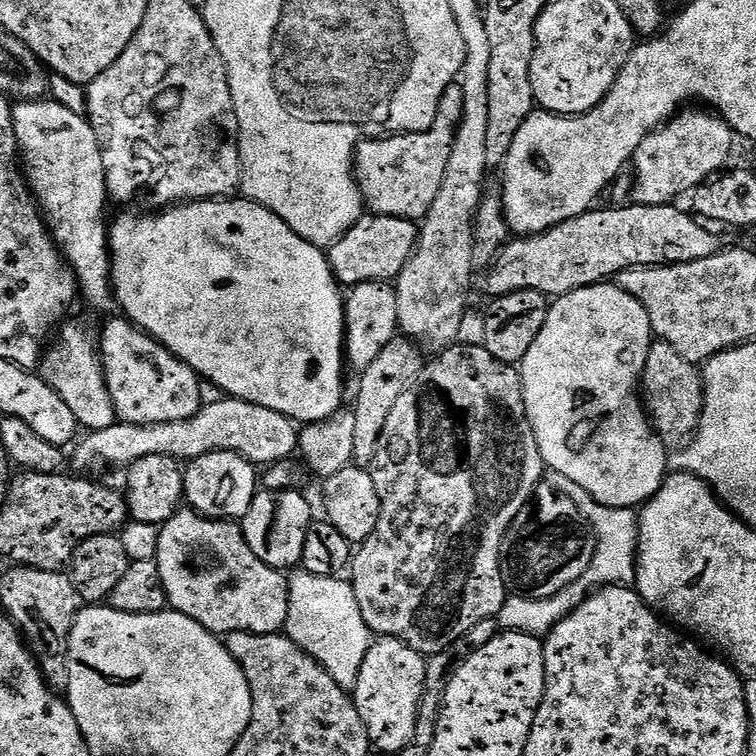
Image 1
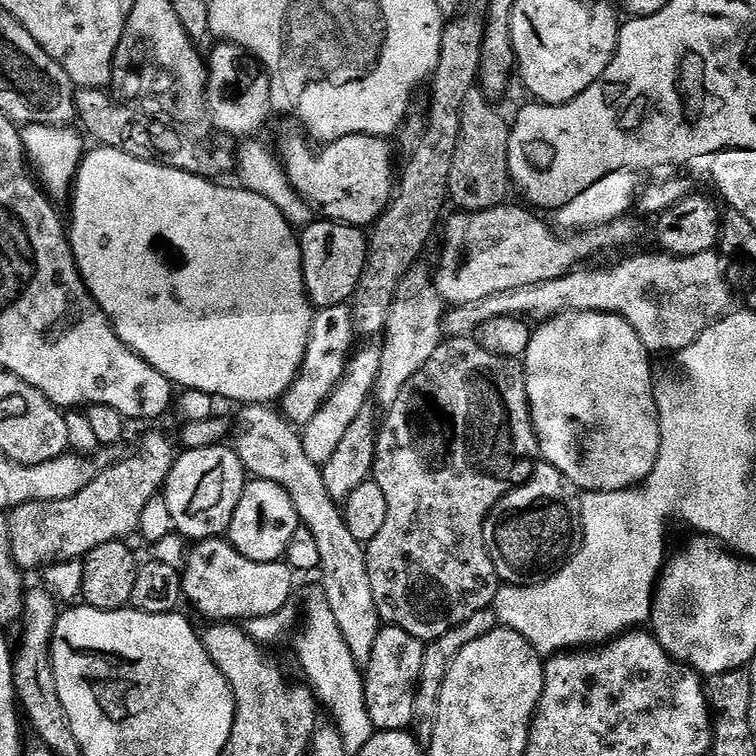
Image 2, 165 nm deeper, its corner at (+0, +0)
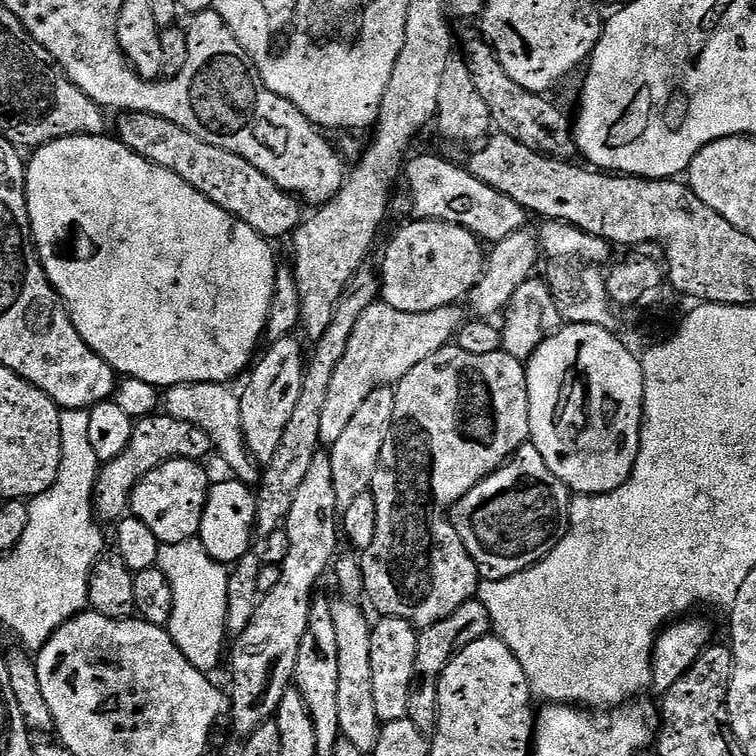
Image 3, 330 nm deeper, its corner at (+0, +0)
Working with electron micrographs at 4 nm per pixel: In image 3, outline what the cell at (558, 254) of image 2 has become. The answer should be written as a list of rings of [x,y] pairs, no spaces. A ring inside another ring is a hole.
[[[413,219],[411,223],[389,238],[380,256],[379,299],[410,314],[447,308],[465,299],[484,270],[486,248],[480,237],[442,220]]]

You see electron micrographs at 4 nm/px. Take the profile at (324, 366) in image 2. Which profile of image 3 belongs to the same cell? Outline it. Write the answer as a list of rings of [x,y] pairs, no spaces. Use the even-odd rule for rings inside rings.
[[[289,334],[267,345],[268,353],[251,365],[244,392],[242,388],[239,393],[240,429],[244,432],[244,442],[251,459],[261,465],[268,464],[270,458],[274,458],[274,450],[278,450],[278,442],[282,442],[282,430],[286,430],[286,422],[290,422],[294,406],[298,406],[298,397],[302,395],[306,348],[304,352],[303,346],[294,337]]]

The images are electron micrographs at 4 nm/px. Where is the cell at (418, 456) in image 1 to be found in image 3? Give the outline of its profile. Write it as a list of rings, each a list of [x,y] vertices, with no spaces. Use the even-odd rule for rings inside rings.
[[[455,346],[440,348],[430,358],[422,358],[414,370],[410,370],[395,385],[394,414],[390,422],[390,430],[386,430],[386,442],[382,442],[382,454],[378,458],[378,470],[372,479],[371,493],[374,506],[378,506],[378,526],[374,530],[374,542],[363,549],[362,559],[359,561],[362,588],[372,599],[372,604],[377,608],[380,616],[397,616],[409,620],[417,629],[428,628],[434,622],[442,622],[446,614],[454,614],[462,602],[473,599],[477,595],[482,583],[480,569],[477,568],[474,558],[466,550],[458,530],[450,519],[450,509],[456,501],[466,495],[479,480],[484,480],[494,469],[499,468],[505,460],[529,443],[530,440],[530,410],[528,409],[528,369],[525,361],[514,358],[503,350],[494,354],[470,354],[467,350]]]

